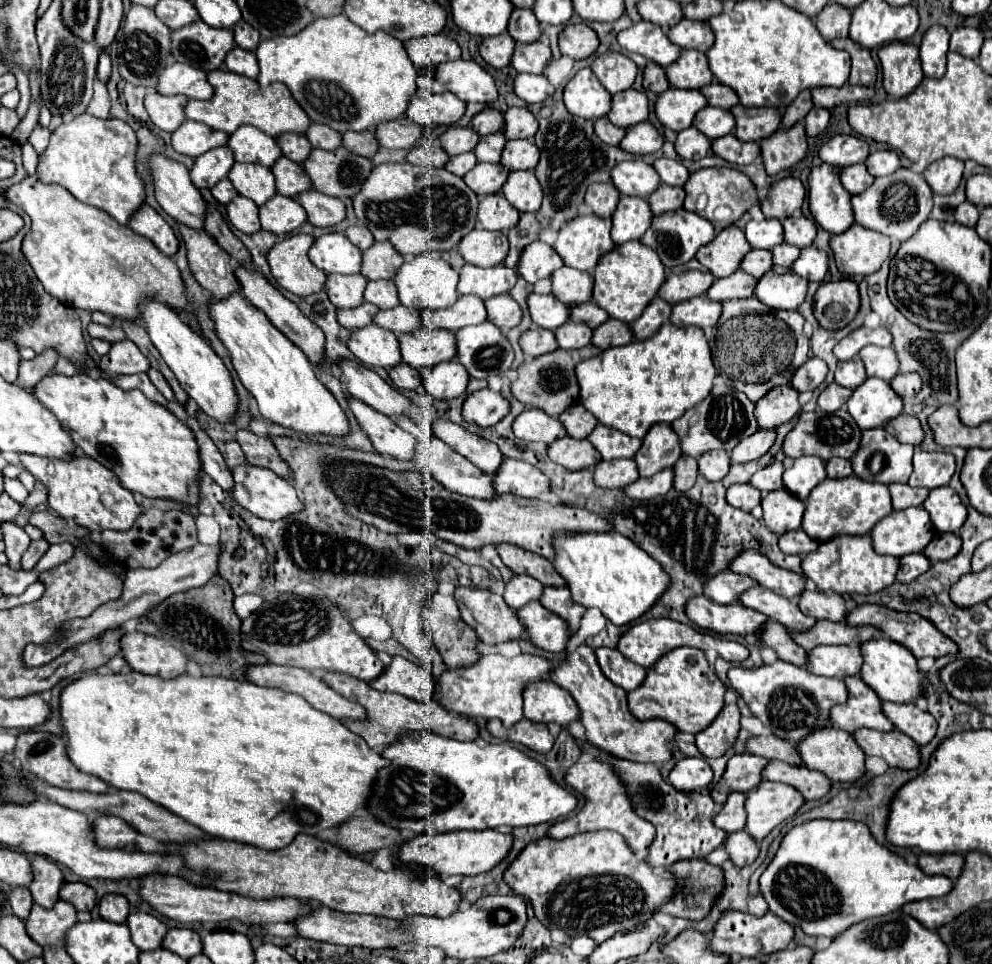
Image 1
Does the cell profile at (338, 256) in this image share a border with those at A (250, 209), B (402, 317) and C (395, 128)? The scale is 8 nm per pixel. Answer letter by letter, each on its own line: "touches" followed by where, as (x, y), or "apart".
A: apart
B: apart
C: apart

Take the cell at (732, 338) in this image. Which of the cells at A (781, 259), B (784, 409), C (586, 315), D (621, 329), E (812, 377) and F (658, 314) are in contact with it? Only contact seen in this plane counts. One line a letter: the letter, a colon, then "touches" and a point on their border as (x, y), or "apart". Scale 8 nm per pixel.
A: apart
B: touches (771, 389)
C: apart
D: apart
E: touches (794, 372)
F: apart

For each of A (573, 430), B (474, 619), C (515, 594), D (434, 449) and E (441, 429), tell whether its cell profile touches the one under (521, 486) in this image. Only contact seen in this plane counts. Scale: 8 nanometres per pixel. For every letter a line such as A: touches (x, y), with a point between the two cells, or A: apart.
A: apart
B: apart
C: apart
D: touches (494, 484)
E: touches (499, 467)

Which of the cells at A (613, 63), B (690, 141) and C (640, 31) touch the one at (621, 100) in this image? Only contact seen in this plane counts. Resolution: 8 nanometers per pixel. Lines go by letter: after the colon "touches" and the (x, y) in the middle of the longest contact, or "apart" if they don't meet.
A: touches (621, 91)
B: apart
C: apart

